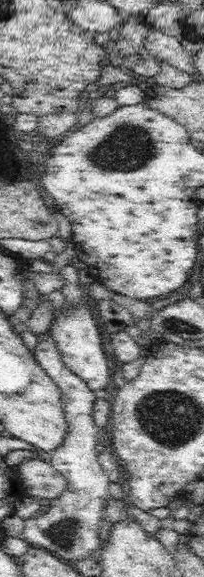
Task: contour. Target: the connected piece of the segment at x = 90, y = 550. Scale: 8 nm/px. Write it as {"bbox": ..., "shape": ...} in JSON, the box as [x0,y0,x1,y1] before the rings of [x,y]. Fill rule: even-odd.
{"bbox":[21,332,112,561],"shape":[[[45,332],[37,335],[37,340],[34,355],[46,374],[59,387],[67,418],[65,439],[57,450],[51,451],[50,465],[63,475],[68,487],[64,493],[52,500],[45,515],[35,515],[24,521],[25,528],[21,532],[21,539],[33,546],[45,548],[57,558],[81,561],[85,557],[97,556],[101,550],[99,528],[104,519],[109,485],[112,483],[101,468],[98,451],[95,449],[97,442],[104,437],[92,416],[92,407],[97,397],[85,381],[65,367],[53,336]]]}

